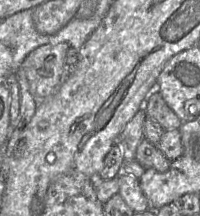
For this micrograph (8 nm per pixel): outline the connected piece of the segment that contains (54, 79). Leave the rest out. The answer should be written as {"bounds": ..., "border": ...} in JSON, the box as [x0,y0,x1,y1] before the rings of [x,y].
{"bounds":[21,42,70,101],"border":[[[61,42],[45,44],[31,51],[21,68],[27,77],[31,94],[39,101],[56,91],[65,77],[66,54],[70,45]]]}

